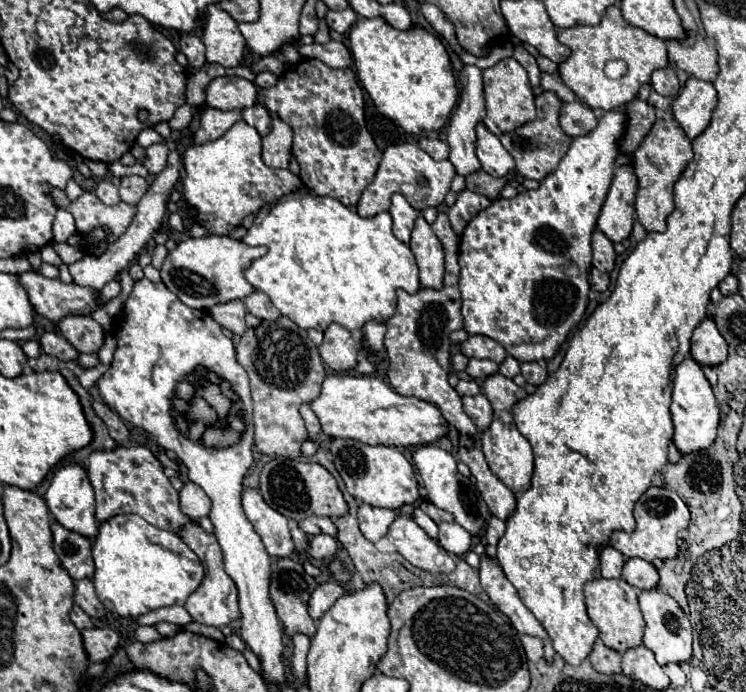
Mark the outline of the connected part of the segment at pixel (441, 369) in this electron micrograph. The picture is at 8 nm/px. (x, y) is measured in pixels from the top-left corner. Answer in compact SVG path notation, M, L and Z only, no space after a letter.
M439 213L435 223L431 225L435 235L439 237L443 251L445 251L445 281L443 289L425 289L421 287L417 293L407 293L403 289L397 291L399 303L395 315L387 321L387 333L385 333L385 349L389 357L389 383L391 387L407 397L417 397L421 401L433 403L439 407L443 417L457 427L461 433L459 443L465 447L471 447L471 435L477 433L473 427L473 421L467 417L467 413L461 407L459 393L447 383L449 375L449 335L457 329L463 329L463 315L461 315L461 295L459 295L459 265L457 265L457 245L459 237L455 235L447 213Z

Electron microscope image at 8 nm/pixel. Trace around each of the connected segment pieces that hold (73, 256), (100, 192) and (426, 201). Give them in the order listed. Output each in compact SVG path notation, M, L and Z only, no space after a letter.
M49 243L53 249L55 249L55 253L61 257L61 261L63 263L73 263L73 261L77 261L77 259L81 259L83 255L85 255L85 249L83 247L73 247L73 245L69 245L69 243Z
M101 179L99 185L97 185L97 189L95 189L95 193L97 193L97 197L99 197L105 205L115 205L115 203L121 201L121 199L119 199L119 189L117 189L109 179Z
M405 142L403 145L391 145L383 151L383 159L379 163L373 183L367 185L367 189L363 191L357 203L357 213L361 217L373 217L381 211L387 211L393 193L405 195L409 205L417 211L423 211L427 207L437 207L443 203L447 191L451 189L453 177L455 177L455 167L451 165L451 161L431 159L417 143Z

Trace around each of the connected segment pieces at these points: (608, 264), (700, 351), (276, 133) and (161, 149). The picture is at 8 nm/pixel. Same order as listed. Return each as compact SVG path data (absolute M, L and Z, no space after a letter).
M597 229L593 233L591 247L593 247L593 267L597 267L599 271L605 271L605 273L611 273L613 267L615 267L613 243Z
M705 317L693 331L691 337L691 357L699 365L719 365L727 359L727 343L717 331L711 317Z
M273 115L271 133L263 137L263 163L267 167L289 167L293 131L277 115Z
M165 143L151 145L151 147L147 147L147 151L145 151L143 165L149 169L149 173L157 175L157 173L161 173L161 171L167 167L167 155L169 155L169 149L167 149Z

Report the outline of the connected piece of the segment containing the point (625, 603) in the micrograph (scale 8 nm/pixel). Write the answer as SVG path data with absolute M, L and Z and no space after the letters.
M593 579L589 583L585 583L583 587L585 591L585 603L587 603L587 613L591 617L591 621L597 625L599 629L599 637L603 639L603 643L619 653L625 653L629 647L637 647L641 645L643 639L643 629L645 629L645 621L637 603L637 591L635 587L631 587L625 579Z

